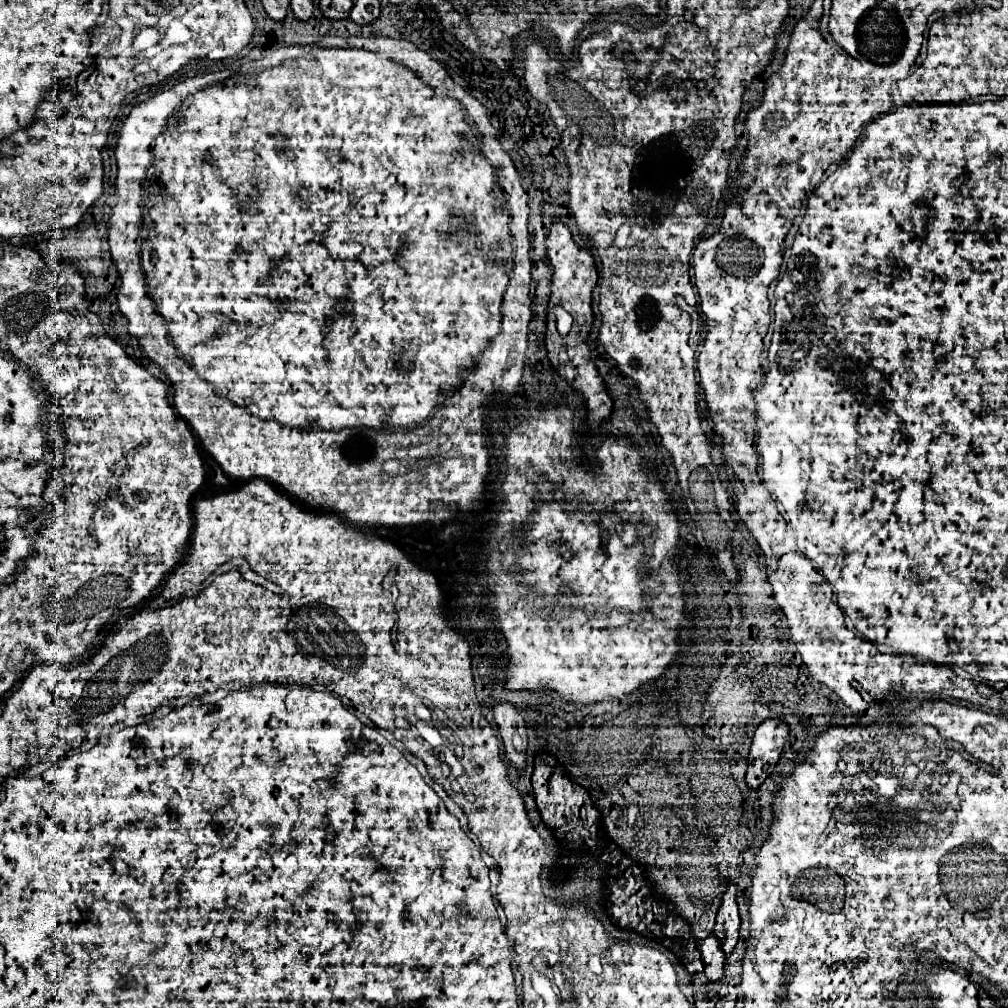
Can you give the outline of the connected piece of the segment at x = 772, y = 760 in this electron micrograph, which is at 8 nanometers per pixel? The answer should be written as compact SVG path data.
M766 719L762 725L758 725L748 755L746 783L750 789L758 789L764 779L774 771L786 739L788 725L784 725L782 721Z

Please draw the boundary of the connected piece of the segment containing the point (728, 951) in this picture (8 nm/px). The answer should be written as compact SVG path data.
M728 885L722 907L716 917L714 935L720 941L720 947L726 957L732 955L736 943L738 943L738 931L740 931L740 917L738 917L738 905L736 905L736 885Z

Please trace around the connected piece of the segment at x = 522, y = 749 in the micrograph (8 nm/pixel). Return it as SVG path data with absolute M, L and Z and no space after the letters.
M498 703L494 707L494 719L498 723L498 733L504 743L504 753L508 761L524 773L526 767L526 723L522 715L508 703Z

